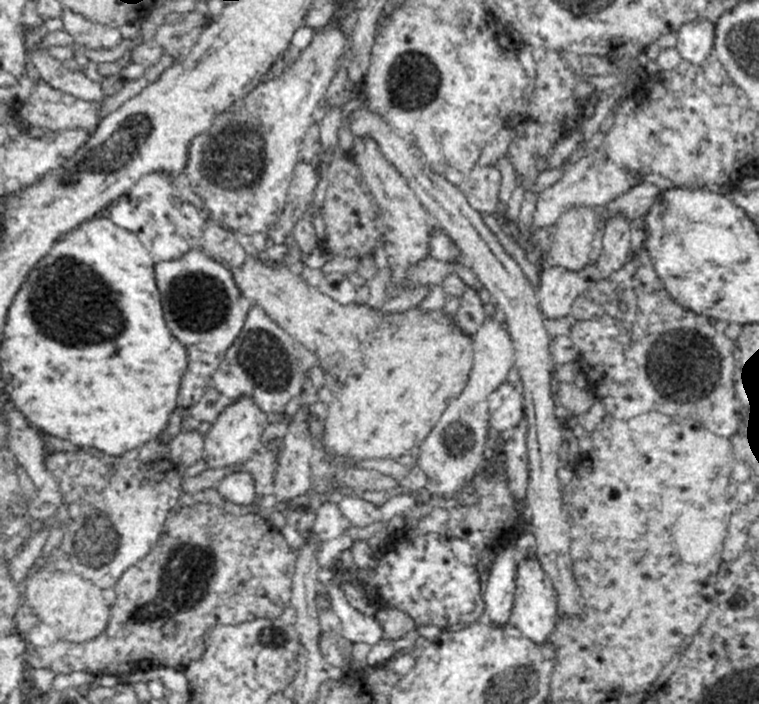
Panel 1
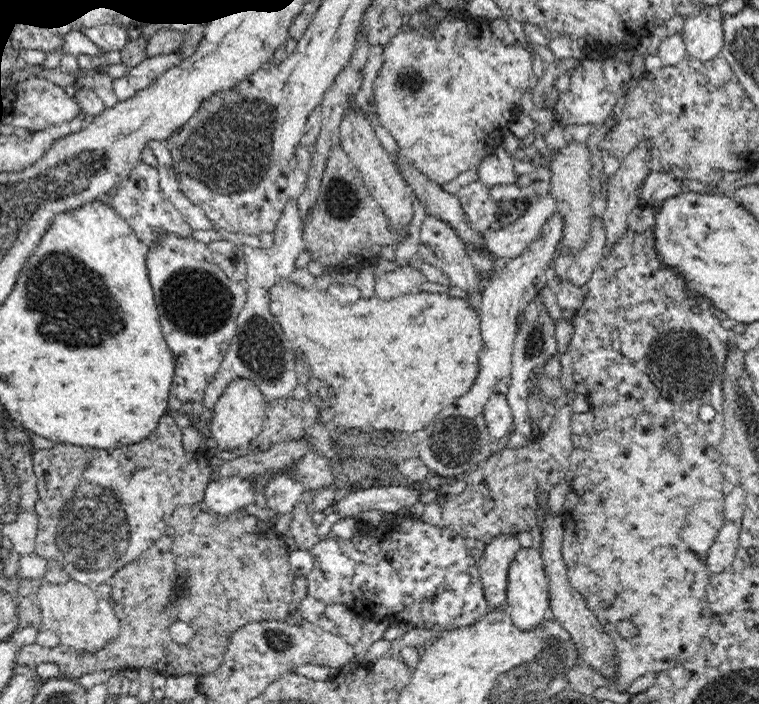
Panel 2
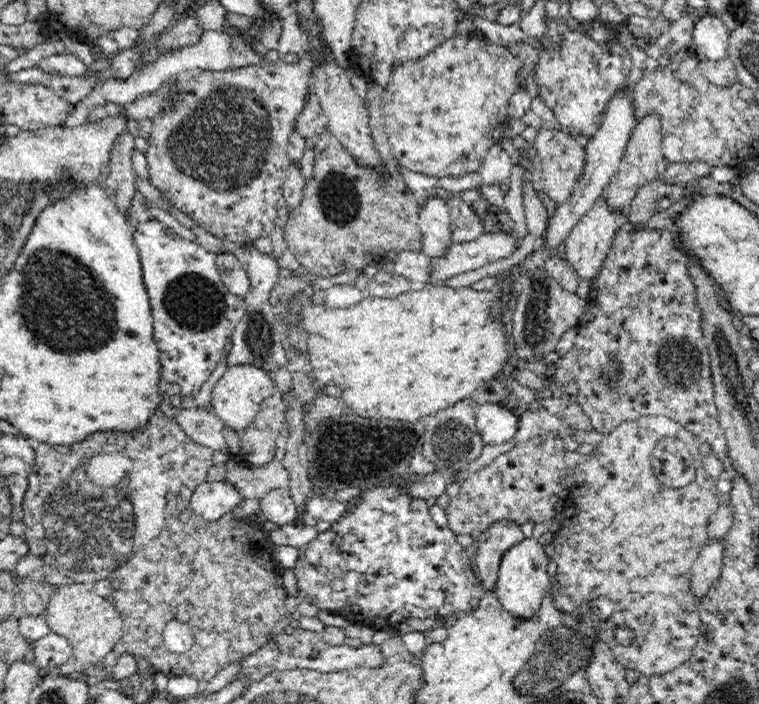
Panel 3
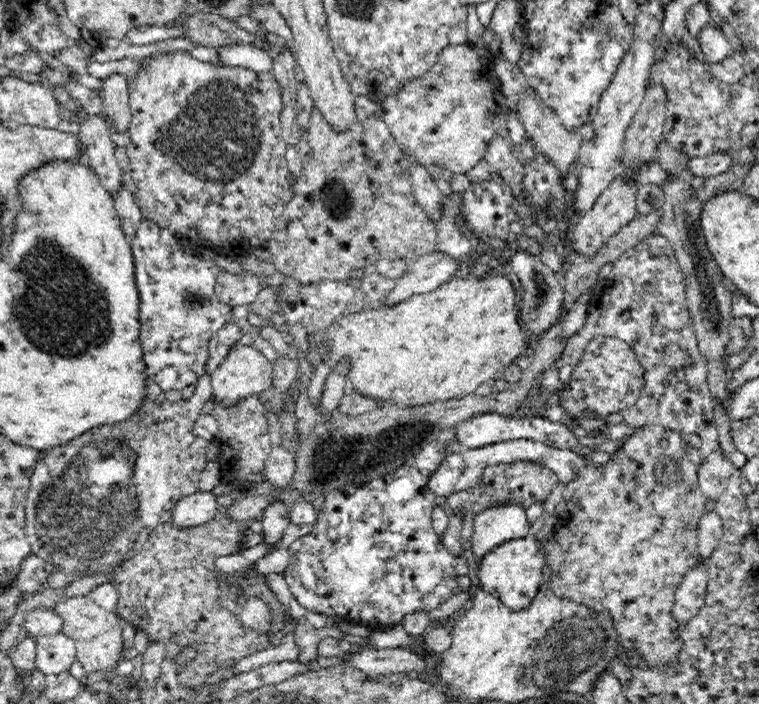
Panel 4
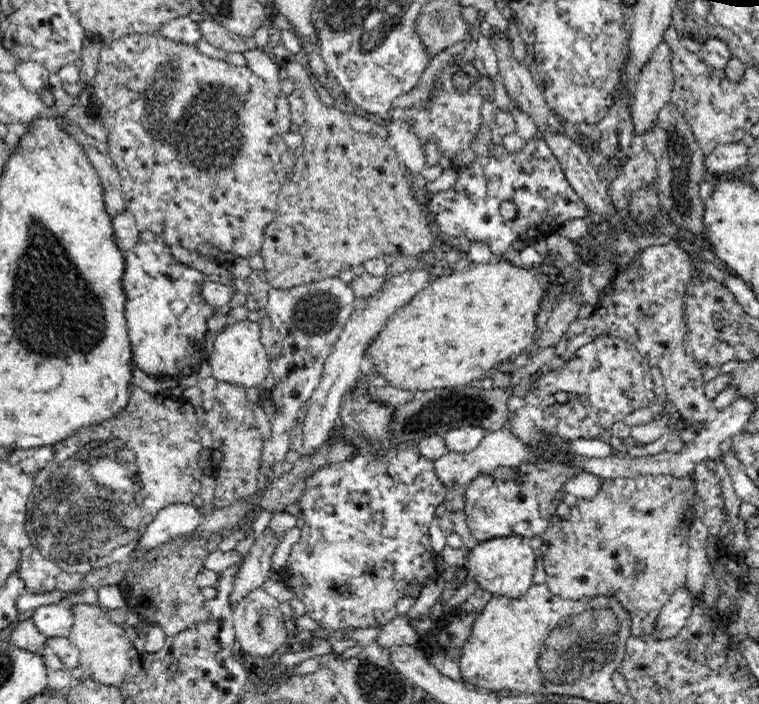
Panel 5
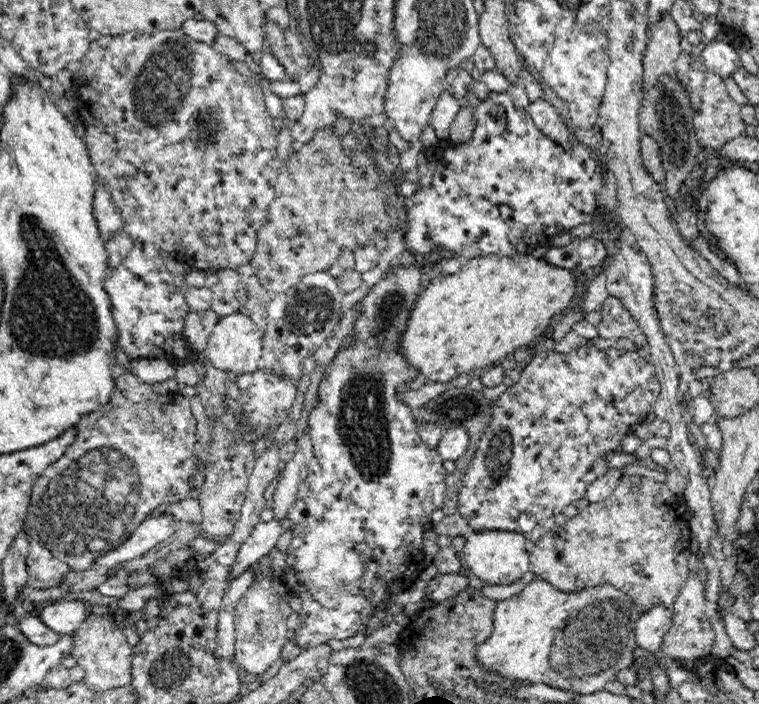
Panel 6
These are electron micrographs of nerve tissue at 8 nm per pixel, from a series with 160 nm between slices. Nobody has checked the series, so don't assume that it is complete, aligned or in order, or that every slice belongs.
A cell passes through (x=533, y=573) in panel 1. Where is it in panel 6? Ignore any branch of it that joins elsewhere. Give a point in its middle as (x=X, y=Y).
(x=499, y=558)

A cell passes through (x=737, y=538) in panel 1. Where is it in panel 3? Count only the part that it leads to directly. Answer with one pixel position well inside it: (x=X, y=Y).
(x=708, y=566)

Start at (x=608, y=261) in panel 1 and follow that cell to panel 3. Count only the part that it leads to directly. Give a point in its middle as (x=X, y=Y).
(x=644, y=150)

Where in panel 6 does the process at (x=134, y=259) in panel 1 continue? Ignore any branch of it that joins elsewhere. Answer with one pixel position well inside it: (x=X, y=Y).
(x=53, y=361)

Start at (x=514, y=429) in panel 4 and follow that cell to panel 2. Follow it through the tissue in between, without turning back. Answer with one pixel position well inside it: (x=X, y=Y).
(x=499, y=417)

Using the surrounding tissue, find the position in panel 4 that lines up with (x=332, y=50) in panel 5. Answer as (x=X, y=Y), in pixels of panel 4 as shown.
(x=332, y=50)

